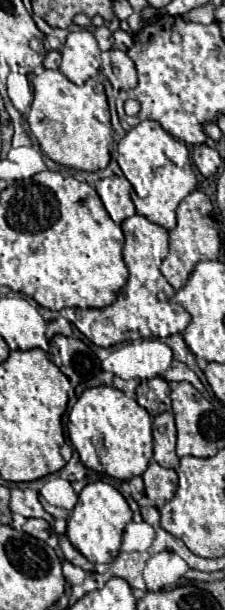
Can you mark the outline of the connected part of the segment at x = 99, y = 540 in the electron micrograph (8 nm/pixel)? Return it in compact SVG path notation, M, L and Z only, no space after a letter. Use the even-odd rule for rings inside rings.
M96 480L82 488L78 494L78 504L68 516L68 530L66 536L72 542L74 548L78 548L92 564L96 562L112 562L122 544L122 534L126 524L132 520L132 510L126 502L126 498L110 484Z

